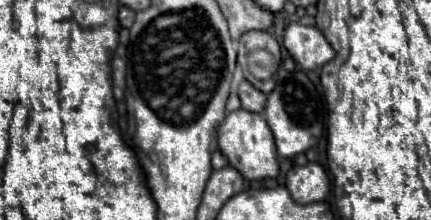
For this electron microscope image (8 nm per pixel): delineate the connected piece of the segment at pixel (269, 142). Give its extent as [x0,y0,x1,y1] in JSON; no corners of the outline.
[218,110,280,180]

